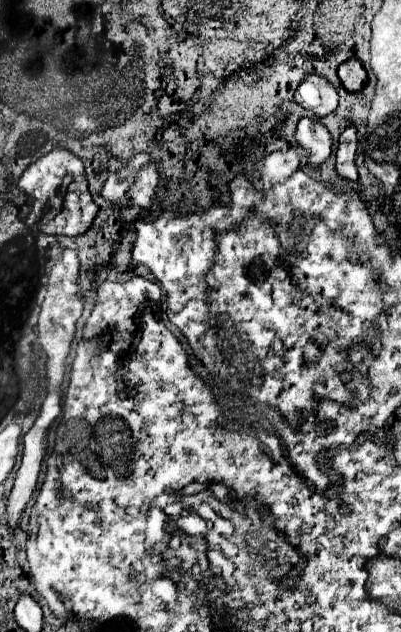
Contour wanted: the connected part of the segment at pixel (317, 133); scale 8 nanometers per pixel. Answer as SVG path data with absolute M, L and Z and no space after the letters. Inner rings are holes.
M300 119L298 129L296 129L296 143L306 151L308 165L310 167L320 167L328 157L330 157L330 133L324 125L312 121L312 119Z

